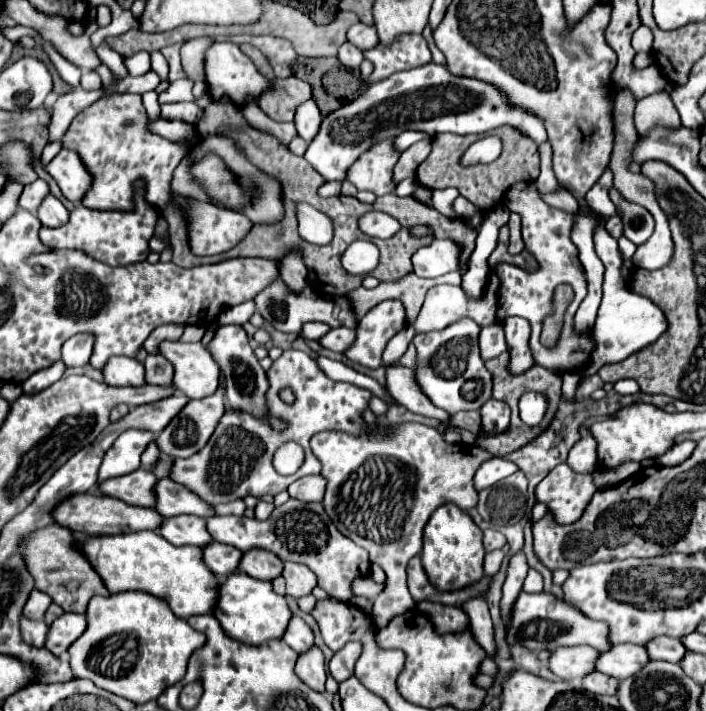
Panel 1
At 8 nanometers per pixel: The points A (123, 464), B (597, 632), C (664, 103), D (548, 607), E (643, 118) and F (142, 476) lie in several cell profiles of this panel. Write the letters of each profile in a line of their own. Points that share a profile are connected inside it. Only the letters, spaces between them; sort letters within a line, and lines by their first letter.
A
B D
C E
F

